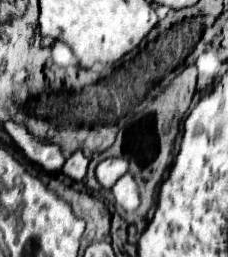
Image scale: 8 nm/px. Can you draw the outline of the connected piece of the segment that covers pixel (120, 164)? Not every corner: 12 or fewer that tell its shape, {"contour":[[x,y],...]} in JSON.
{"contour":[[110,157],[98,163],[96,177],[106,189],[126,175],[128,159]]}

